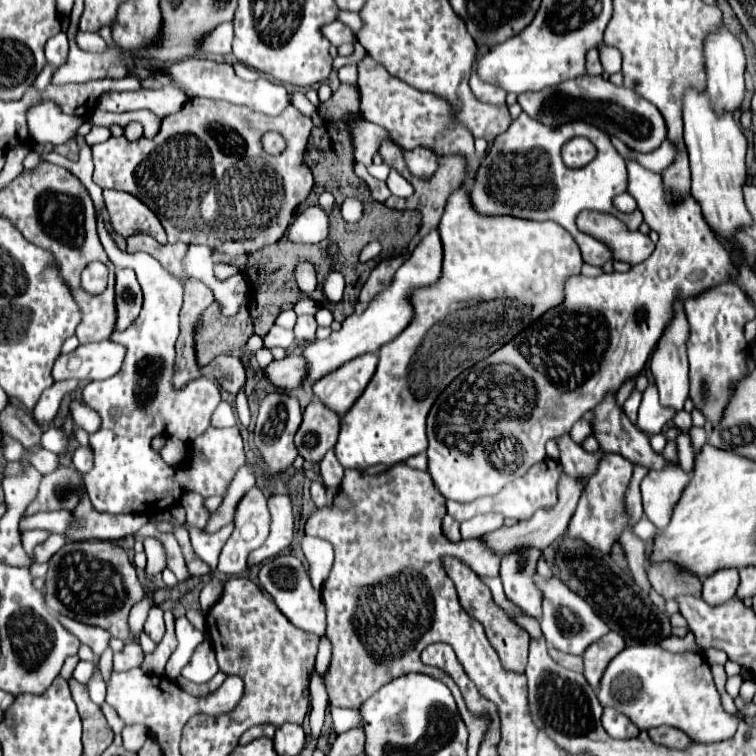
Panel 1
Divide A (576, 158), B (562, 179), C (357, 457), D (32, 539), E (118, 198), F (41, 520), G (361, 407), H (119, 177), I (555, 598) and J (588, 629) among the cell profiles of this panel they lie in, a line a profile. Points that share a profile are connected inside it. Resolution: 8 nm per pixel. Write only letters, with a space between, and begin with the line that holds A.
A
B
C G
D
E
F
H
I J

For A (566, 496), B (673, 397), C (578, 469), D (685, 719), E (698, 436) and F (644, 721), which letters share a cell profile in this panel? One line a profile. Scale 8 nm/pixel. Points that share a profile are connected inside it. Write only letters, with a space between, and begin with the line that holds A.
A
B
C
D F
E

